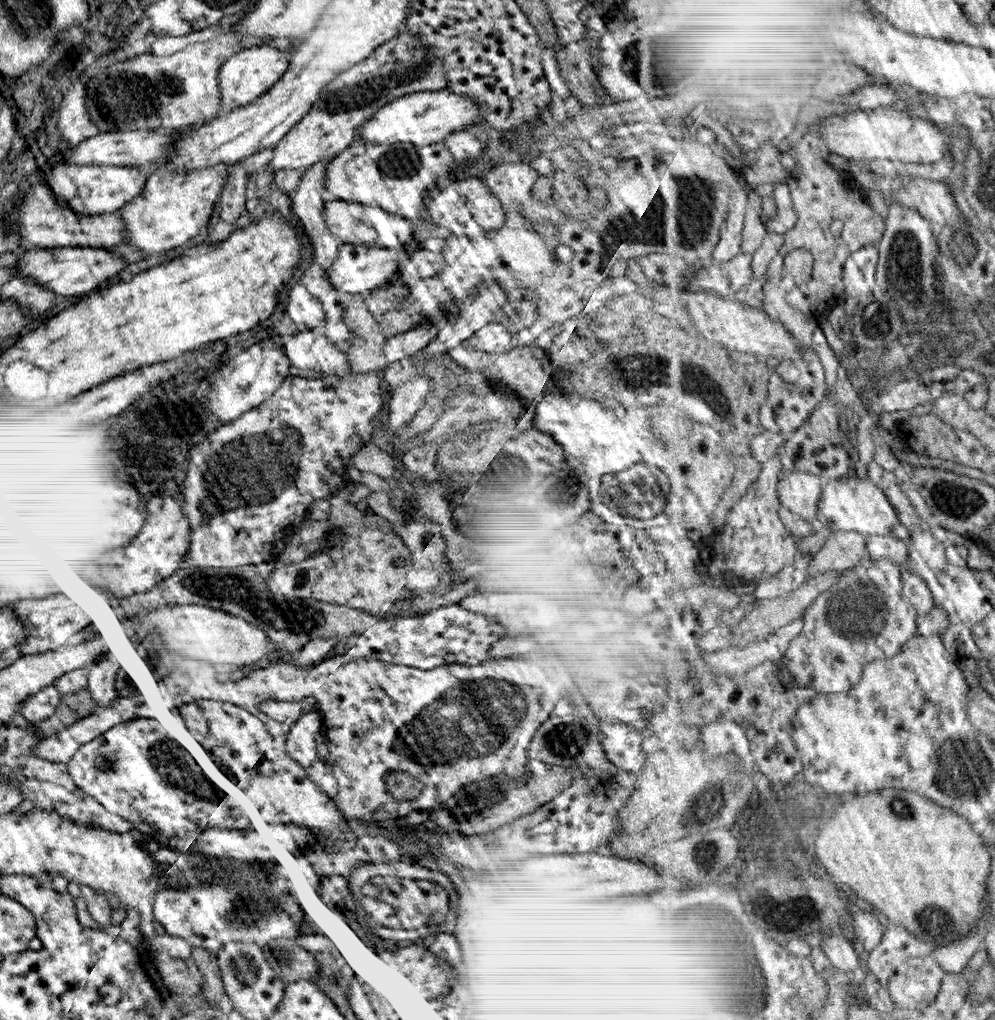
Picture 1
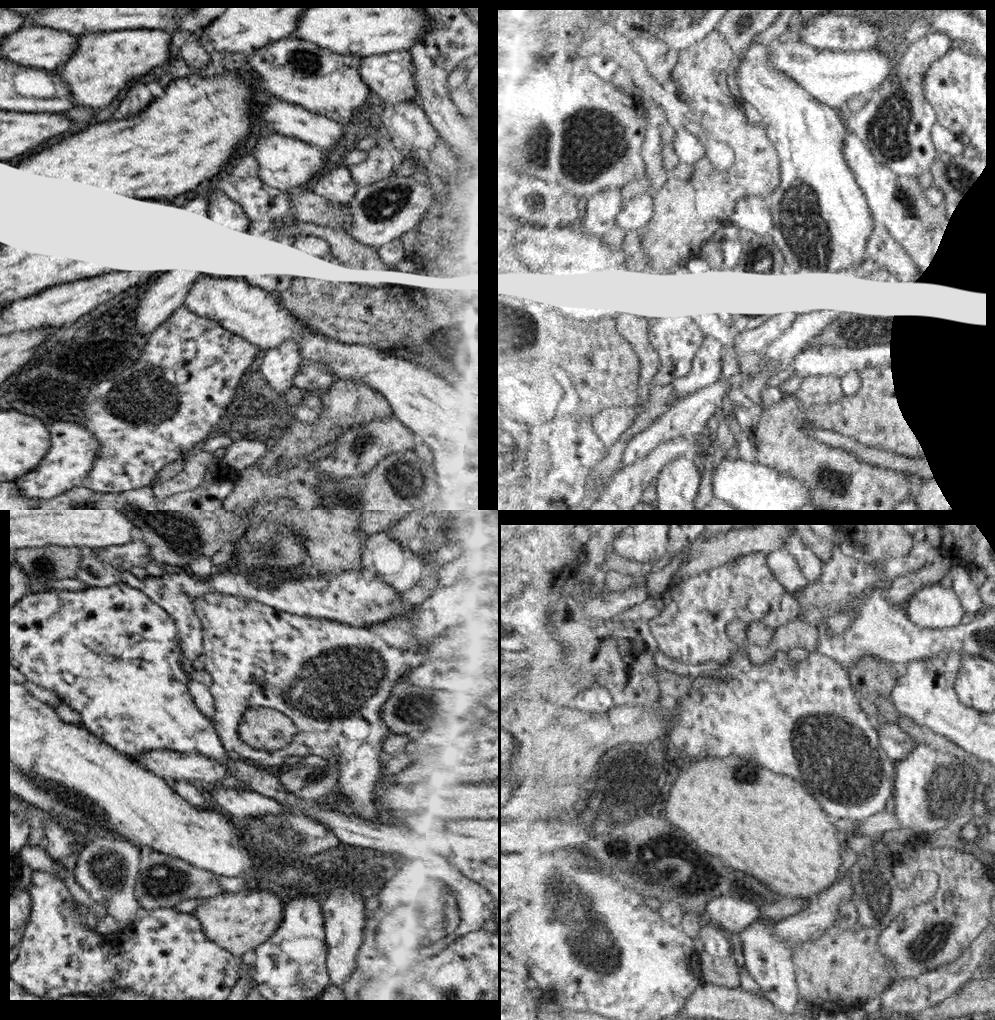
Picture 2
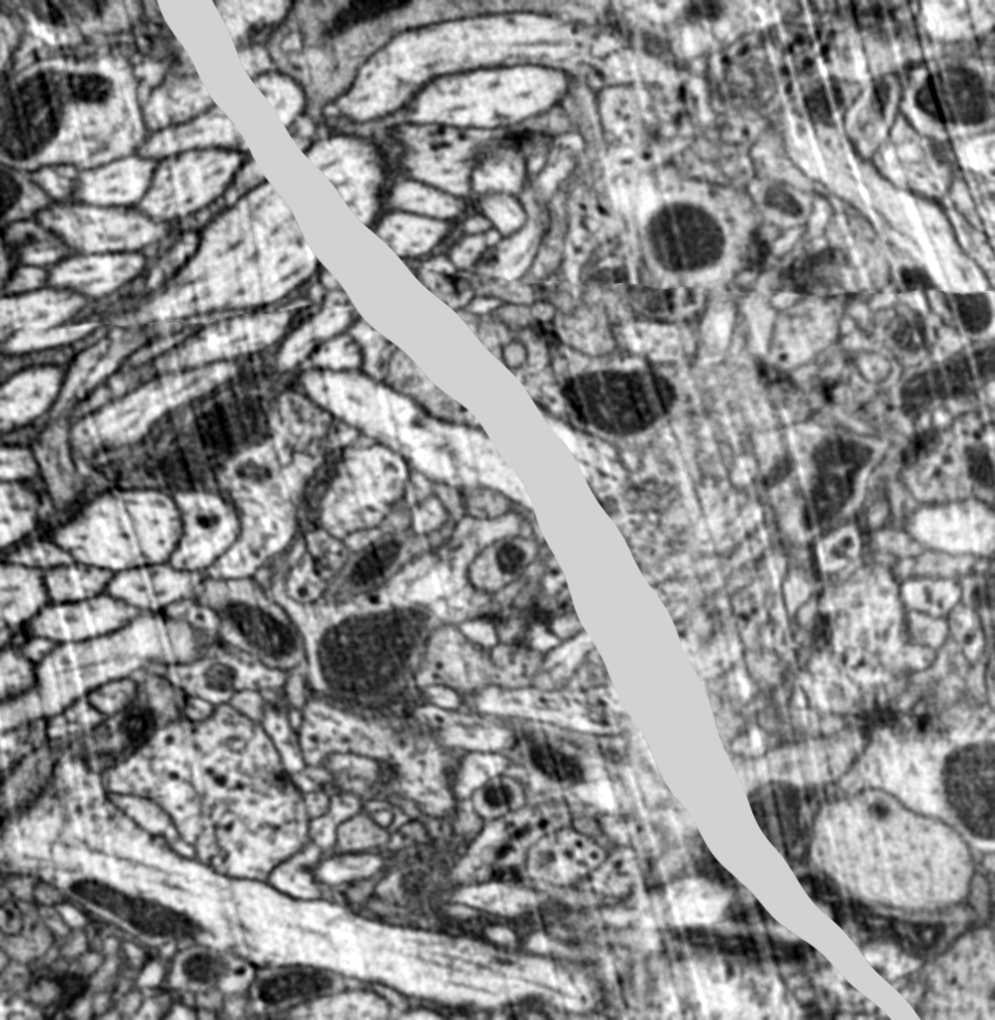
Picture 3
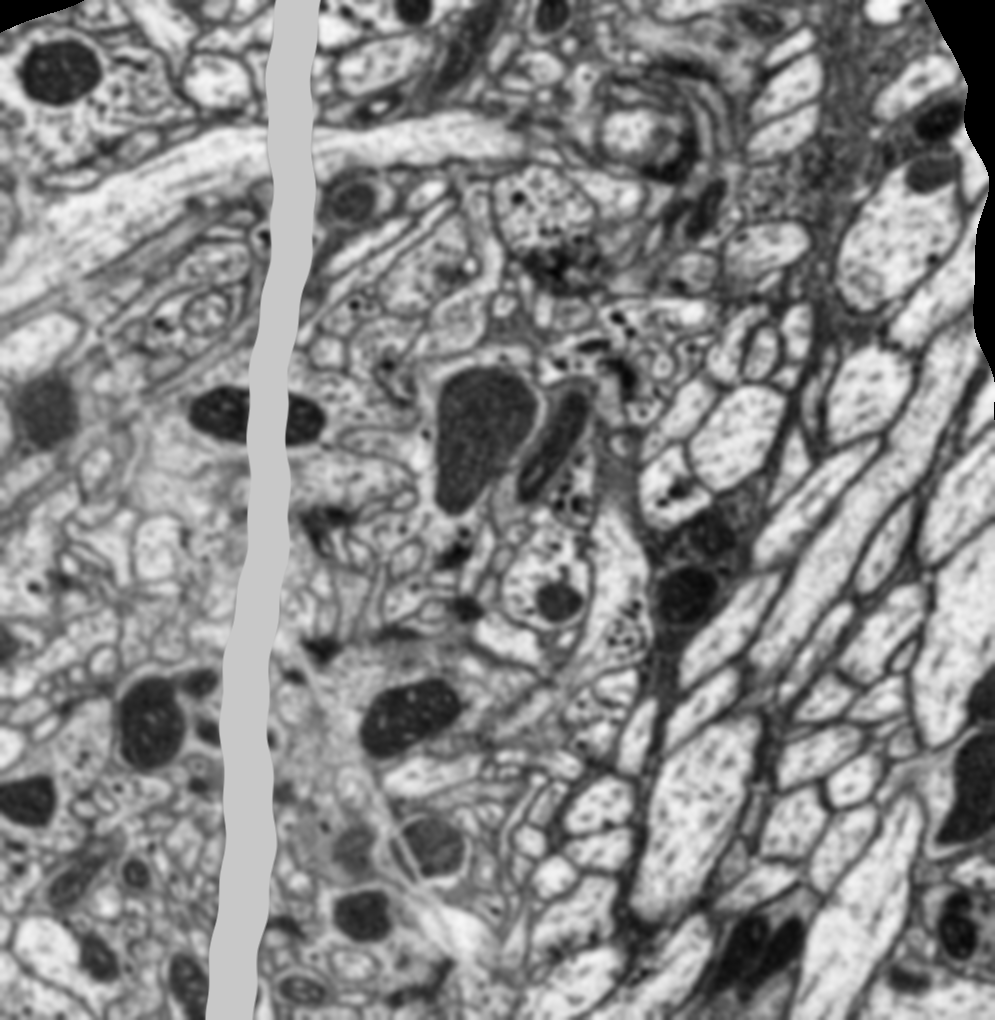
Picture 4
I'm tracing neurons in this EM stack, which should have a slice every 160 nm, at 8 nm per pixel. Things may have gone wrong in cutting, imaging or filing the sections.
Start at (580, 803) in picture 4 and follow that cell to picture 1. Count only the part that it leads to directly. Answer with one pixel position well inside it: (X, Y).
(355, 269)

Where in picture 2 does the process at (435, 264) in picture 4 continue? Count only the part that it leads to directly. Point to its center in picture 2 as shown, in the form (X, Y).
(265, 730)

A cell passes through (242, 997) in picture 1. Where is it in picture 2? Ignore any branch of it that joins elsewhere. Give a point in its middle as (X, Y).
(107, 870)

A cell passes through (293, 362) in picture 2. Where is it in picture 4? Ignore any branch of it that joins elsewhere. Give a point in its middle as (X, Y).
(548, 586)

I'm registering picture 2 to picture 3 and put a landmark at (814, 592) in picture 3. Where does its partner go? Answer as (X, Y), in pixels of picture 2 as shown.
(668, 552)

